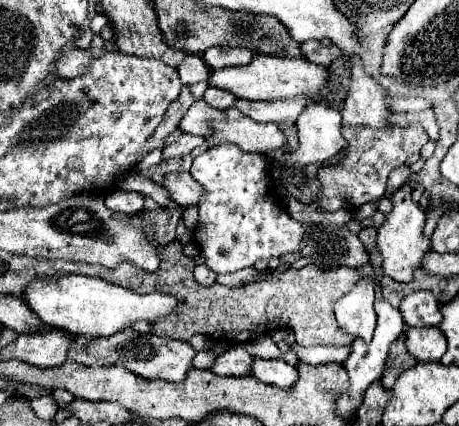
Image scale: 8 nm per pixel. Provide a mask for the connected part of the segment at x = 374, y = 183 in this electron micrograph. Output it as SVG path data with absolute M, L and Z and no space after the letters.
M410 125L410 127L390 127L390 129L370 129L370 127L342 127L342 133L346 133L346 141L348 141L348 151L346 157L338 163L338 165L328 165L328 167L320 167L318 169L318 179L320 179L320 195L316 197L316 207L322 211L338 211L338 209L346 209L346 211L354 211L364 203L370 201L378 201L380 197L384 197L386 193L386 181L392 169L400 167L406 163L408 155L418 153L422 149L422 145L428 141L426 131L420 125Z

